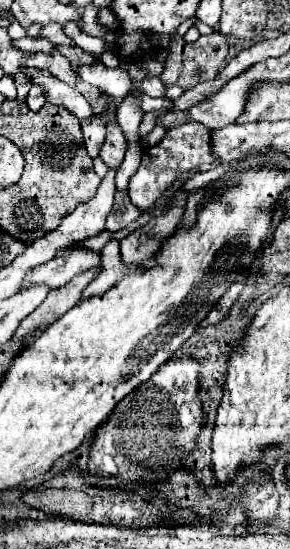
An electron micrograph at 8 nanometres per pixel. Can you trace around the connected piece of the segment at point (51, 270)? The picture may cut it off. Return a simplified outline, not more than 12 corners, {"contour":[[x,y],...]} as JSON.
{"contour":[[75,250],[31,268],[23,288],[67,284],[97,264],[95,252]]}

